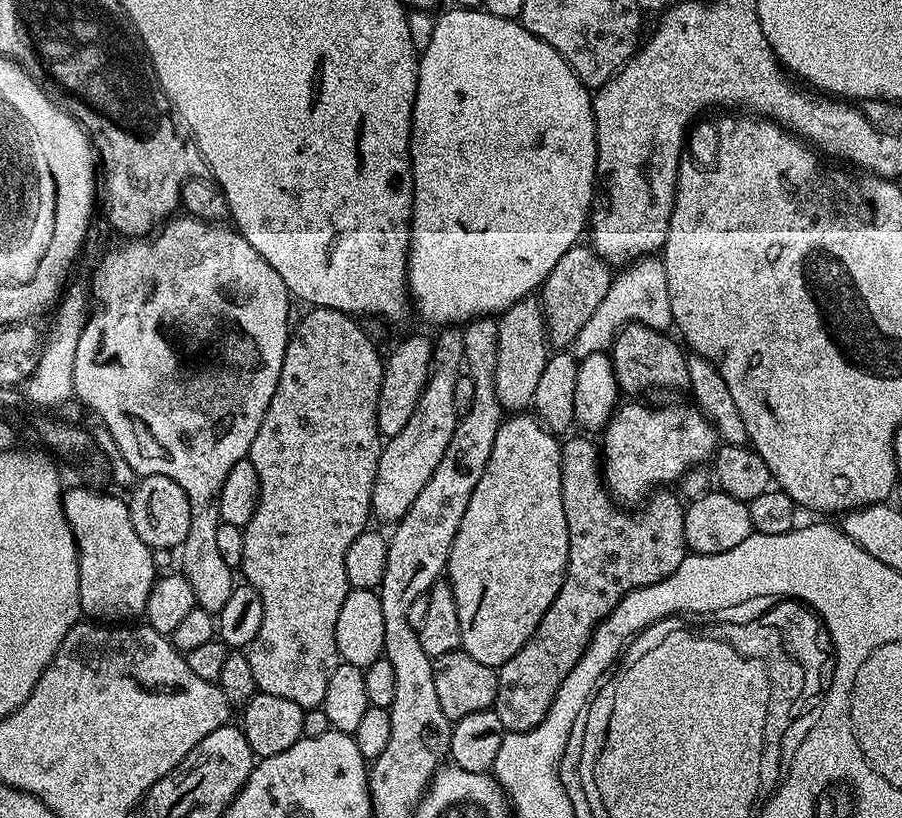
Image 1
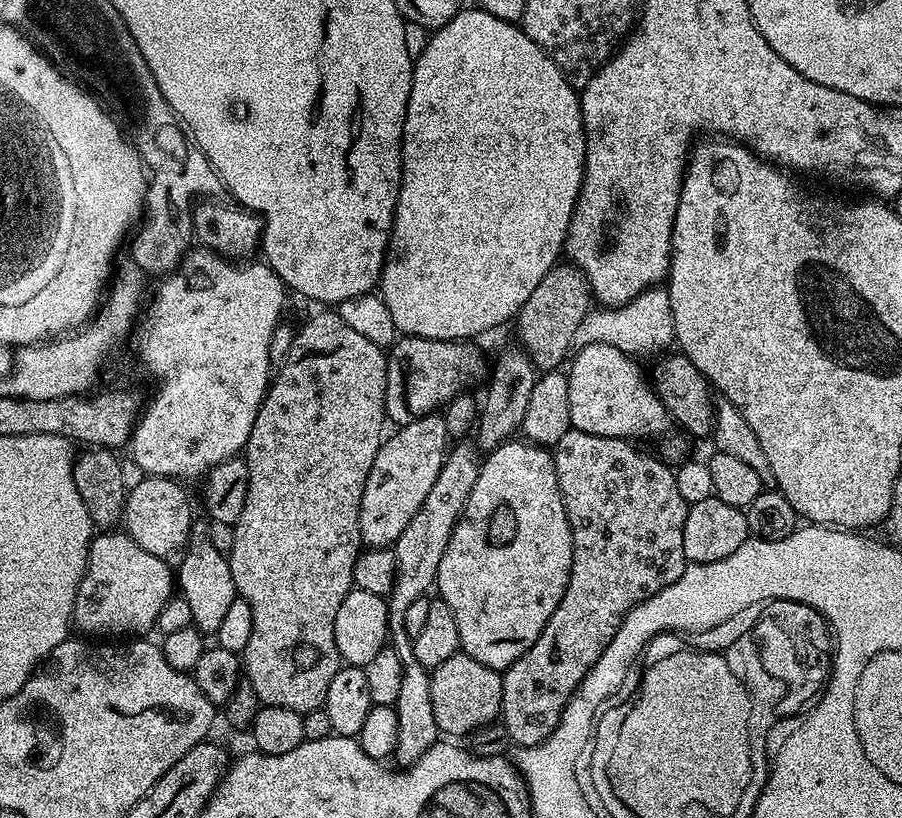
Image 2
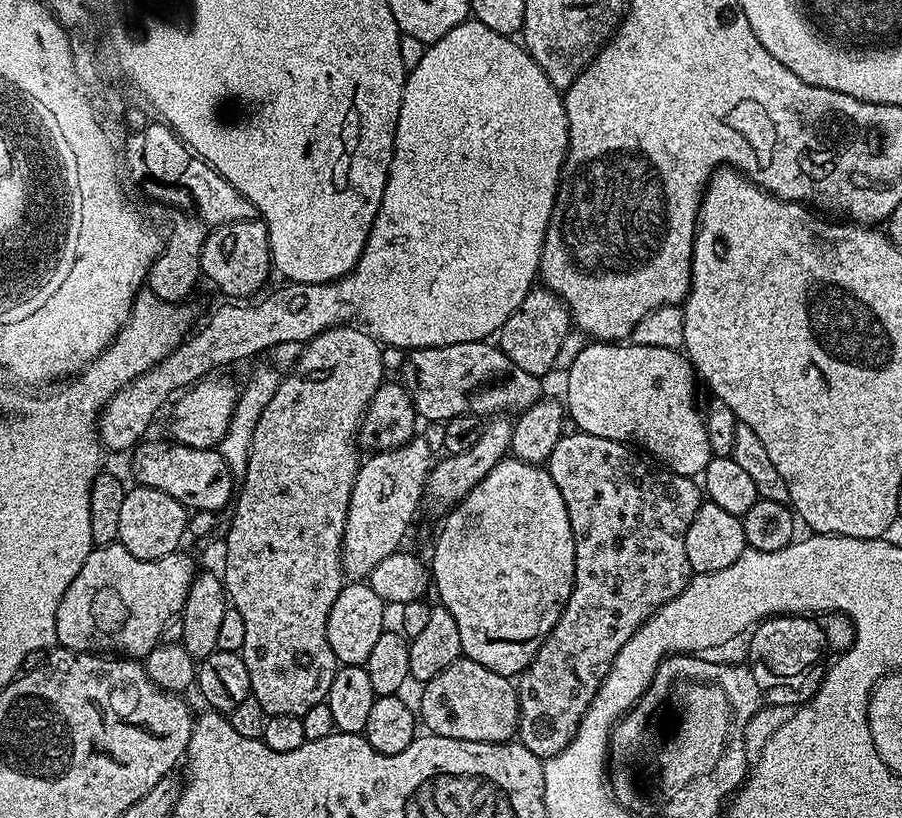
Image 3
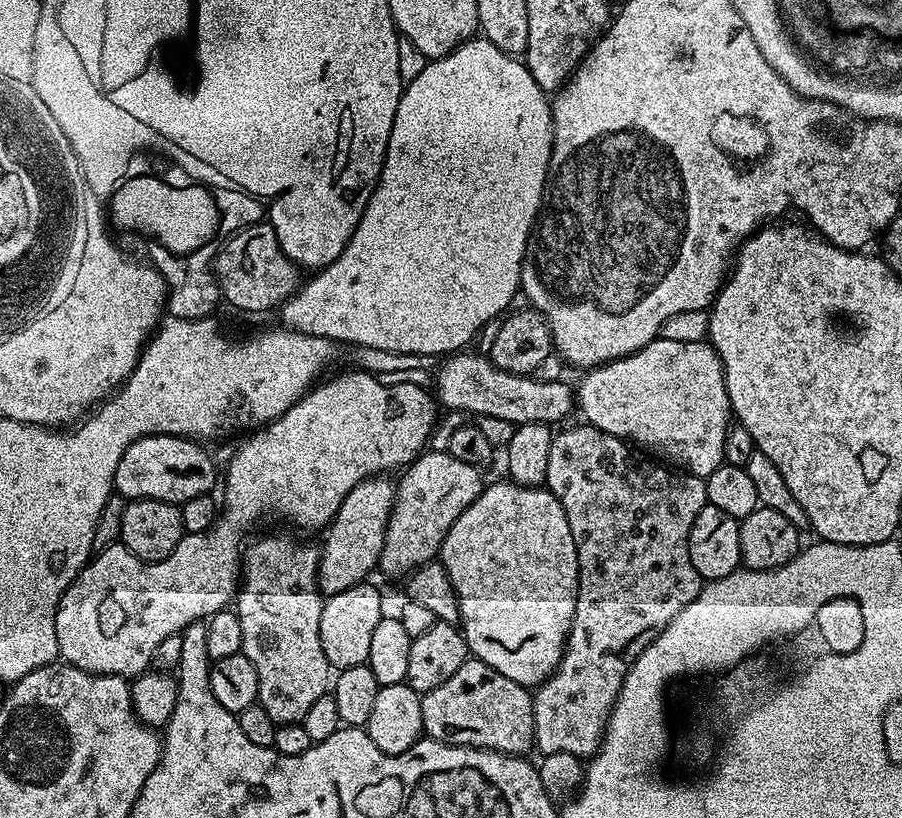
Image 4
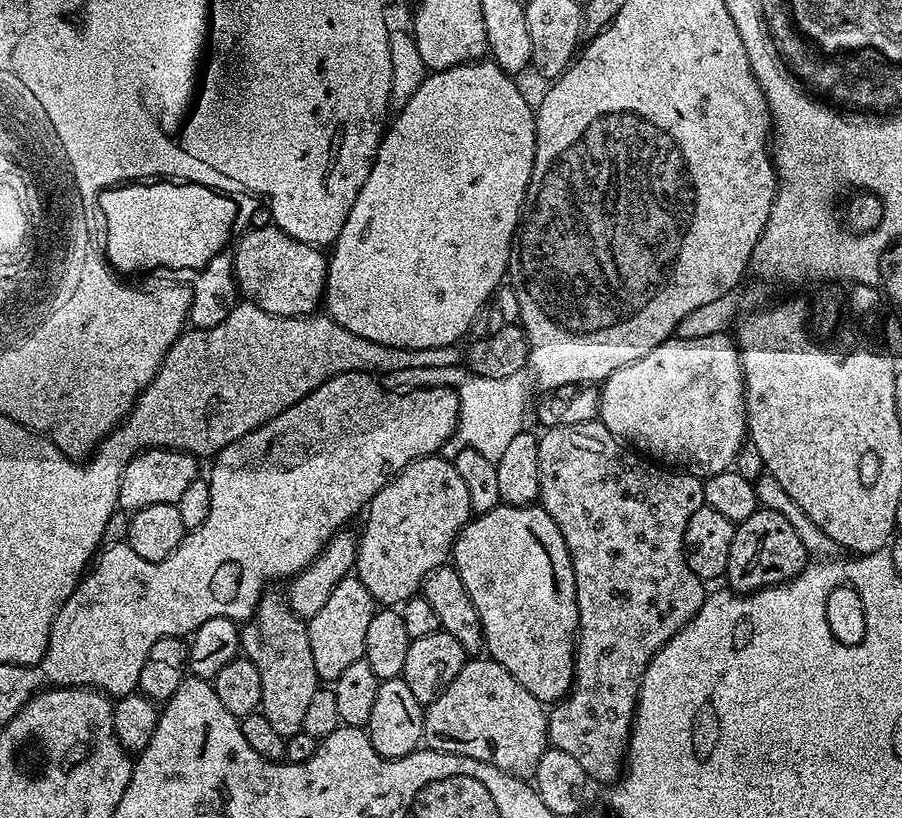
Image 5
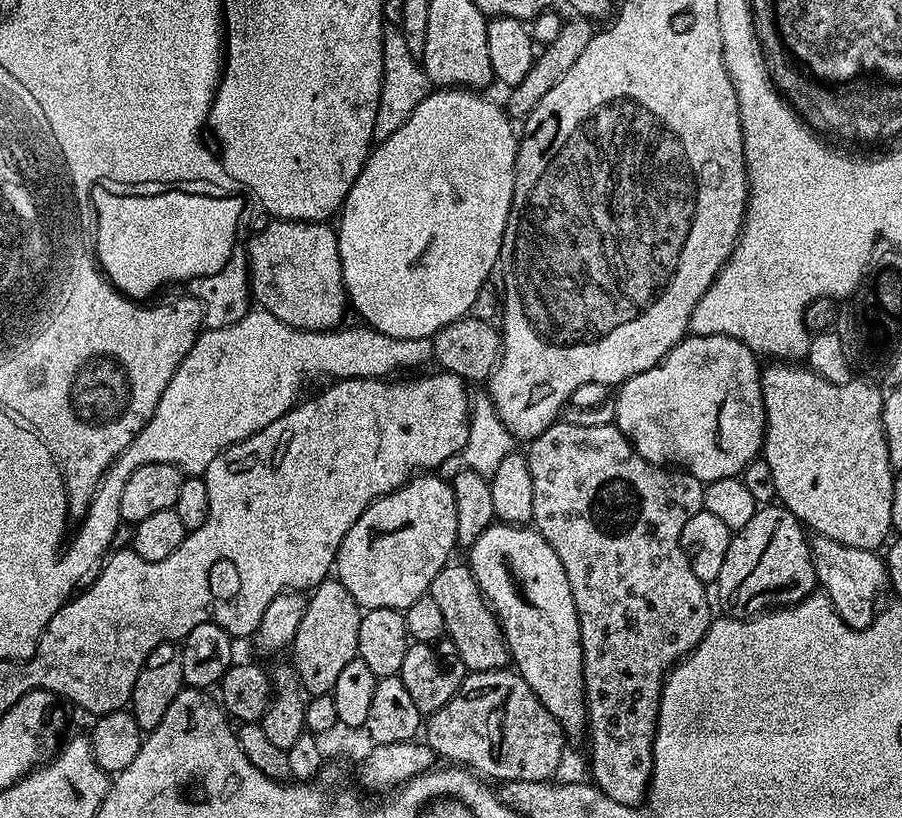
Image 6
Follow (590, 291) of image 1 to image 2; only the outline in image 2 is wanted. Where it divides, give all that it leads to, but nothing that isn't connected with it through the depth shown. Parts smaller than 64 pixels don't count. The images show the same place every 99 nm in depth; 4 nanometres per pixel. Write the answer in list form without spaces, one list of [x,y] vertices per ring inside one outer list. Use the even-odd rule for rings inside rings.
[[[568,262],[557,263],[534,286],[534,294],[526,298],[518,315],[515,317],[516,332],[520,335],[519,347],[532,359],[532,363],[540,370],[556,370],[560,363],[569,359],[576,344],[578,325],[590,311],[594,297],[589,289],[588,281]]]

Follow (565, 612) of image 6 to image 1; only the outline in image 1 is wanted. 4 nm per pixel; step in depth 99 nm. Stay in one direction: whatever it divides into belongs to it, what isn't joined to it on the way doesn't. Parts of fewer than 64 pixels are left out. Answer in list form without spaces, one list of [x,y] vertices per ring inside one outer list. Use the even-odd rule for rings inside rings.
[[[509,415],[500,425],[498,434],[494,438],[494,450],[490,450],[490,462],[486,462],[486,470],[482,470],[482,478],[478,478],[478,486],[474,486],[474,494],[470,494],[470,506],[466,506],[466,514],[462,514],[458,534],[454,534],[454,542],[450,546],[448,555],[446,583],[454,590],[454,602],[458,606],[458,626],[462,626],[460,642],[463,651],[467,652],[470,658],[474,658],[474,662],[482,662],[482,666],[490,666],[498,670],[506,662],[510,662],[510,658],[514,658],[518,650],[522,650],[525,642],[536,633],[538,622],[542,622],[542,614],[550,610],[550,602],[554,602],[564,581],[568,565],[568,527],[566,526],[566,510],[562,502],[561,447],[561,441],[549,432],[535,415]]]

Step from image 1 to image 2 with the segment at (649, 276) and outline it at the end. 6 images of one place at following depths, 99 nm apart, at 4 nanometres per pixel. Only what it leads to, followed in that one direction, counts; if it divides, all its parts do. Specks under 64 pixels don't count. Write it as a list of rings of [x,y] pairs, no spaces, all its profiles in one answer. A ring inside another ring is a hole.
[[[657,286],[640,292],[629,304],[624,304],[621,308],[593,307],[578,325],[576,344],[580,346],[615,344],[618,350],[629,354],[637,354],[636,352],[660,354],[667,349],[664,347],[668,343],[671,345],[675,341],[675,338],[674,310],[670,310],[668,289],[664,286]]]

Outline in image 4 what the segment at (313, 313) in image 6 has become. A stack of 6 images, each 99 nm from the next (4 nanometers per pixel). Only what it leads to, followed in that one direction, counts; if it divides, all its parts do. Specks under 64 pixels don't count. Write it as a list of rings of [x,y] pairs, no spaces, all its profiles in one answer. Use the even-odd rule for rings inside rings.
[[[249,223],[225,240],[214,261],[220,295],[240,312],[268,312],[279,309],[296,293],[298,265],[282,250],[271,223]]]

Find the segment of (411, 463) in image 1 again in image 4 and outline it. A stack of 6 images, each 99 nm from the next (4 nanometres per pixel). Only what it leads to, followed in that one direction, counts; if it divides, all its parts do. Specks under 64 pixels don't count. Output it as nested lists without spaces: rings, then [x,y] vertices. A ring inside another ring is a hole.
[[[383,475],[358,482],[358,486],[354,486],[354,490],[350,490],[350,494],[346,494],[342,506],[336,512],[336,517],[332,519],[332,523],[328,525],[323,533],[323,536],[325,535],[324,544],[321,543],[319,545],[320,565],[318,566],[316,578],[318,587],[325,597],[338,594],[342,590],[350,590],[350,586],[355,584],[363,584],[371,577],[368,575],[372,571],[374,573],[377,571],[380,555],[382,554],[382,546],[386,538],[386,526],[392,513],[392,503],[395,501],[396,484],[393,481],[388,481],[388,478]]]

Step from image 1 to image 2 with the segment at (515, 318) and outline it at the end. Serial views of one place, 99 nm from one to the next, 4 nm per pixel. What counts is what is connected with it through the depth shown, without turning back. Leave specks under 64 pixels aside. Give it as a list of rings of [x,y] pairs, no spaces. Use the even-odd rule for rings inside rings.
[[[519,347],[508,348],[496,360],[496,365],[491,365],[490,376],[492,372],[492,381],[488,384],[488,393],[478,408],[478,432],[480,428],[480,440],[478,439],[478,448],[481,453],[487,454],[503,444],[506,440],[511,440],[520,432],[522,422],[526,418],[526,405],[530,403],[530,390],[534,390],[538,369],[532,363],[532,359],[526,355]]]

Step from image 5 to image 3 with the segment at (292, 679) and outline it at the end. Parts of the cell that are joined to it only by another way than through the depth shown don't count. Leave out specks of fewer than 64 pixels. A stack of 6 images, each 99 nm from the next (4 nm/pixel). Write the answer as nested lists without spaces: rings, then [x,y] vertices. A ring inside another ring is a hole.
[[[337,326],[318,334],[301,347],[300,356],[287,369],[288,376],[286,372],[274,393],[274,398],[267,403],[266,410],[262,411],[261,418],[258,419],[258,424],[254,429],[253,441],[250,443],[249,464],[242,477],[244,485],[241,488],[239,485],[238,495],[231,505],[232,518],[230,517],[227,521],[228,535],[222,541],[222,547],[224,547],[224,572],[222,571],[224,591],[231,607],[236,608],[238,614],[242,614],[242,623],[246,626],[246,642],[242,642],[239,653],[246,662],[246,670],[250,670],[251,695],[269,716],[290,714],[301,717],[306,714],[306,710],[310,710],[310,706],[325,703],[330,690],[330,682],[334,682],[334,674],[338,667],[334,650],[330,650],[330,638],[326,638],[326,622],[330,614],[330,606],[334,606],[334,601],[338,599],[338,594],[344,589],[346,583],[342,566],[342,554],[344,553],[342,538],[346,530],[346,514],[350,510],[350,494],[354,490],[356,475],[362,463],[361,449],[358,447],[360,423],[364,421],[368,404],[374,399],[380,385],[386,380],[383,347],[380,341],[363,327],[352,327],[356,326]]]

